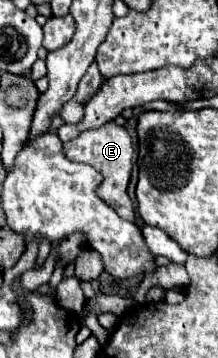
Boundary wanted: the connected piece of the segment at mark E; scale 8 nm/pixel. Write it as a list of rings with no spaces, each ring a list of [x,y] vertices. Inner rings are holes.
[[[106,122],[104,126],[100,126],[96,130],[86,130],[78,138],[74,138],[74,140],[64,144],[64,154],[70,160],[92,164],[92,166],[96,166],[98,172],[104,174],[104,182],[98,188],[100,198],[106,204],[110,204],[118,212],[120,218],[130,220],[130,222],[138,222],[138,216],[134,212],[134,204],[132,204],[132,200],[130,200],[130,196],[126,192],[128,180],[130,180],[130,172],[132,172],[132,152],[134,150],[132,150],[130,134],[122,126],[116,126],[114,122]]]

